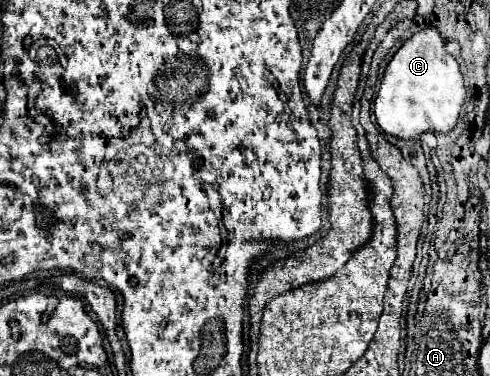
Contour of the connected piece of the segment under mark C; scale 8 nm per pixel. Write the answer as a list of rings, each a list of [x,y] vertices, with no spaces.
[[[429,25],[407,39],[385,67],[373,109],[377,125],[387,135],[415,139],[425,131],[447,133],[455,127],[465,99],[463,77],[457,61],[445,49],[445,37]]]

